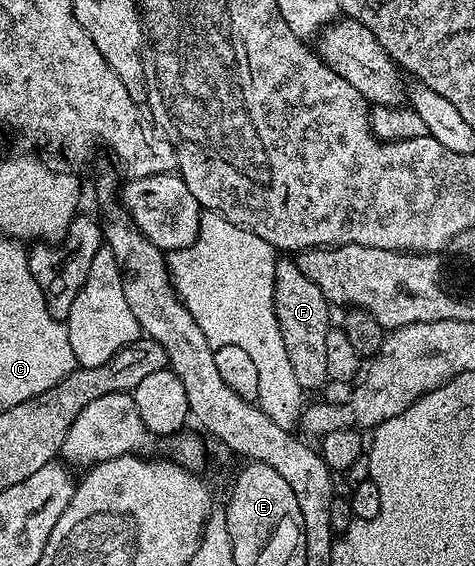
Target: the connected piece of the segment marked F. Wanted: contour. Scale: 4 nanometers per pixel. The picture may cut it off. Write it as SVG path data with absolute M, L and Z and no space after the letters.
M281 258L275 270L275 290L273 305L277 311L277 321L283 334L283 346L287 346L287 358L291 358L291 366L295 370L295 378L306 393L324 389L330 378L327 374L327 334L331 327L329 300L303 274L300 263L293 258Z

